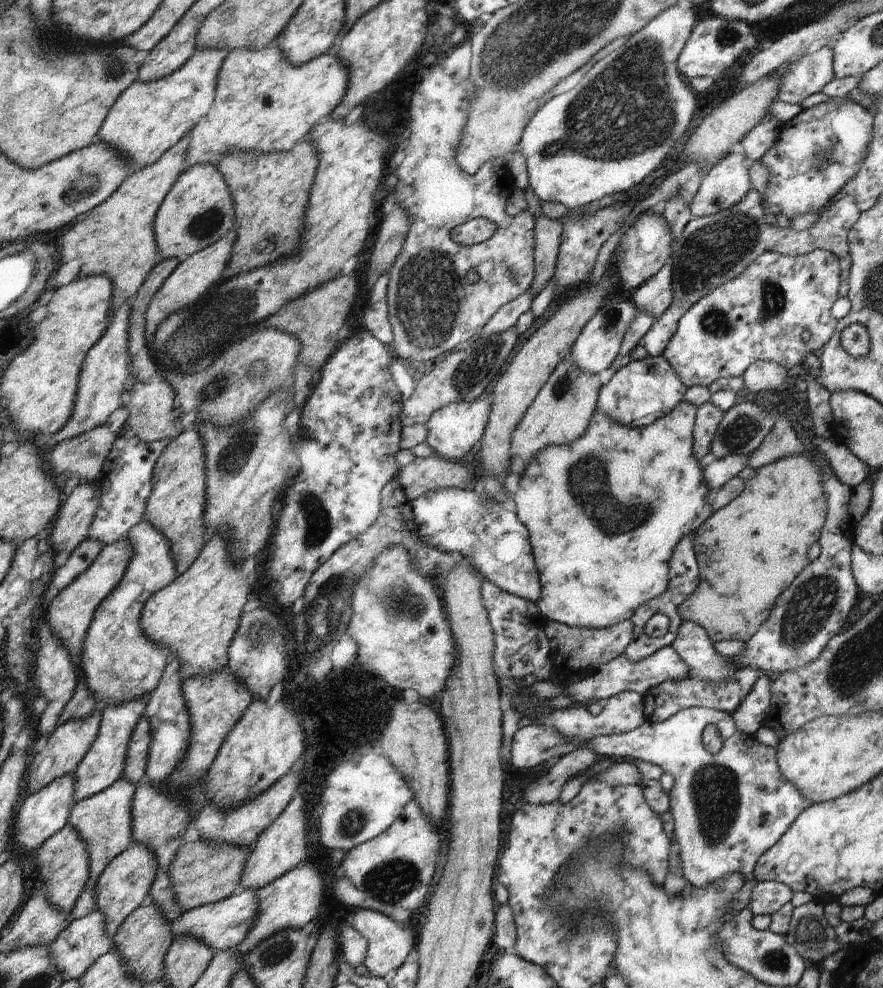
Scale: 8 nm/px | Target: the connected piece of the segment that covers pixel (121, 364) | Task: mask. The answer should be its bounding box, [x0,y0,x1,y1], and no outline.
[40,302,131,454]

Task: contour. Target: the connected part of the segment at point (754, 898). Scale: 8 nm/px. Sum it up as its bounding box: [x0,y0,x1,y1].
[747,881,792,916]

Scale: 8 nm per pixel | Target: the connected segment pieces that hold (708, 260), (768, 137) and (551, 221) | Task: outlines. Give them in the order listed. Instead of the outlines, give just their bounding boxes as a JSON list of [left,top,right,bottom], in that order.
[[640,187,861,357],[740,120,780,162],[523,185,570,300]]

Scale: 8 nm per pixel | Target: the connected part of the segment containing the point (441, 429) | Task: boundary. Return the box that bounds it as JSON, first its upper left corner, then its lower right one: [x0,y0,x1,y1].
[426,400,491,463]

